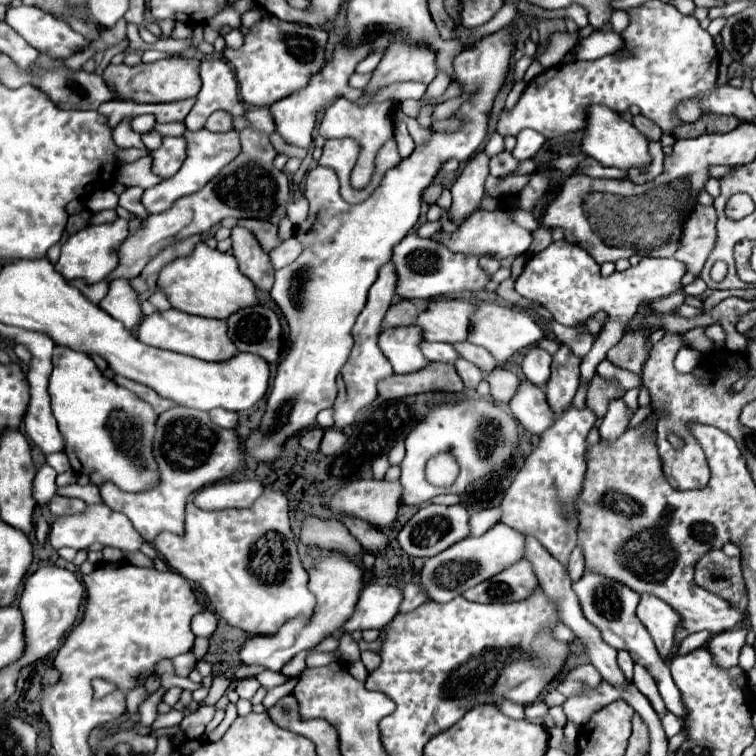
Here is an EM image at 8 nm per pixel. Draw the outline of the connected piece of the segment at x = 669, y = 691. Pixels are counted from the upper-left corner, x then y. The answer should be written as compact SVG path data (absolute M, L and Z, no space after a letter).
M586 572L578 582L572 584L572 588L576 590L578 598L580 598L580 604L582 604L582 610L584 610L584 616L596 624L596 628L600 628L602 632L602 638L614 646L616 650L626 650L630 652L632 660L640 666L644 666L656 680L658 684L658 690L668 706L668 710L672 714L676 714L678 718L684 718L688 714L684 702L682 702L682 694L678 690L678 686L674 684L672 680L672 674L670 674L670 666L660 658L660 654L656 652L656 646L648 634L648 630L644 628L644 624L638 620L636 616L636 606L638 606L638 600L640 596L634 592L634 590L628 590L628 586L622 586L620 582L612 582L608 578L600 578L592 572Z

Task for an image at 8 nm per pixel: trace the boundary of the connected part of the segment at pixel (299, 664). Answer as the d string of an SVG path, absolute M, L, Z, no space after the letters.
M304 652L304 654L296 654L296 658L292 658L292 662L288 664L288 666L284 666L284 670L280 670L284 676L288 676L288 678L294 678L294 676L298 676L304 668L306 668L306 654L308 652Z

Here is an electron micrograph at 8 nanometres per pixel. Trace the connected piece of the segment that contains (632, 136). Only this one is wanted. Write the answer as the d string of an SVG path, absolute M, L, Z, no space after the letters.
M590 106L588 126L586 126L584 140L582 140L582 152L586 156L596 158L604 166L614 166L614 168L620 168L620 170L640 168L640 172L644 172L652 162L650 152L648 152L648 138L644 134L640 134L620 114L608 110L604 106Z

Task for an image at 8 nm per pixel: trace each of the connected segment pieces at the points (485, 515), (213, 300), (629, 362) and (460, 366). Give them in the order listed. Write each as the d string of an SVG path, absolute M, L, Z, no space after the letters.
M500 508L472 512L470 514L470 536L480 536L490 526L494 526L498 520L500 520Z
M200 242L194 248L192 256L176 258L168 266L164 266L158 276L158 284L162 292L166 292L174 308L196 316L226 320L234 312L258 304L256 286L252 284L250 278L246 278L238 270L236 258L232 254L222 254L218 250L212 250L204 242Z
M646 328L624 334L622 340L614 348L608 350L608 360L620 368L640 374L640 370L644 366L644 358L648 356L648 348L646 348L648 334L650 332Z
M464 358L456 360L456 364L454 364L454 366L456 366L456 370L458 370L460 378L464 380L464 386L466 386L466 388L470 388L470 390L474 390L474 388L484 380L482 370L480 370L478 366L474 366L472 362L464 360Z

